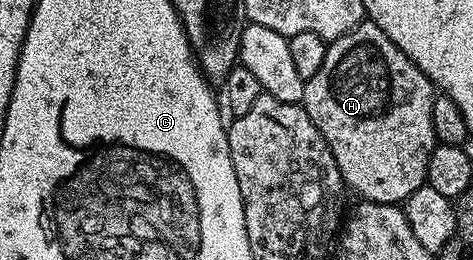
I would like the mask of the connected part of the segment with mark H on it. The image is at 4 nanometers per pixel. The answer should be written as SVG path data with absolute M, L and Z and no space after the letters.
M364 22L349 30L341 38L327 45L321 70L306 80L302 106L313 126L321 130L321 138L329 146L341 170L341 178L348 189L356 192L360 201L402 205L413 190L427 182L429 158L436 146L433 130L433 102L437 89L430 78L391 41L376 24Z

